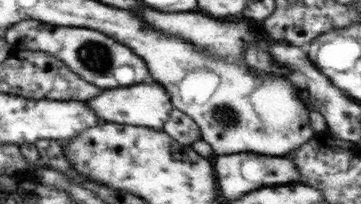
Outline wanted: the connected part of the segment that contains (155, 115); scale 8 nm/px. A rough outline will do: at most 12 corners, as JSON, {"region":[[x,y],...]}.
{"region":[[158,82],[105,89],[86,104],[104,122],[162,131],[173,102]]}

